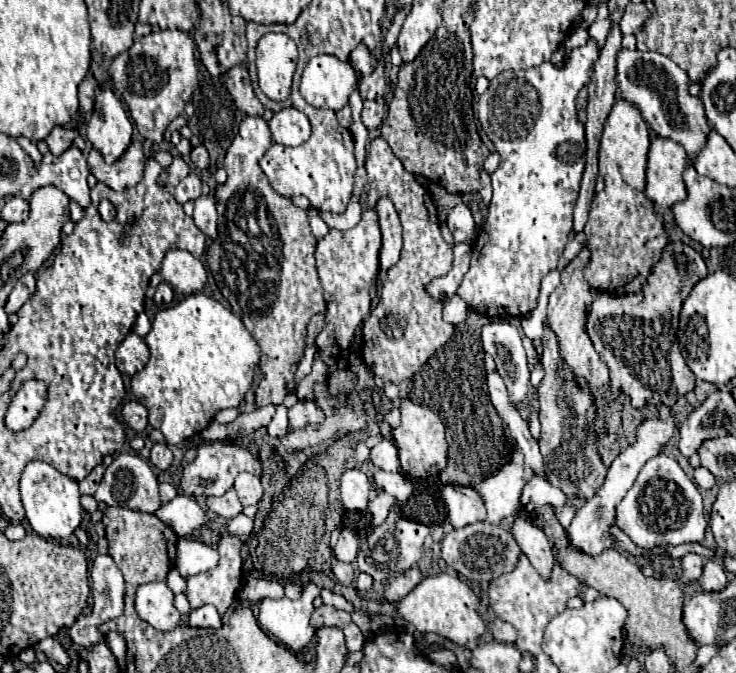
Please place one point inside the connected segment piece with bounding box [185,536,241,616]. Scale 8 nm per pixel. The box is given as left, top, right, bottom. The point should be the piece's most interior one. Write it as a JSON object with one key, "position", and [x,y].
{"position":[218,586]}

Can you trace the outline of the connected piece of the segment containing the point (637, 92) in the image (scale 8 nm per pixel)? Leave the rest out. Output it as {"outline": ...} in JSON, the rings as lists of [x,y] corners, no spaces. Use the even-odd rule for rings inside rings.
{"outline":[[[619,50],[615,84],[619,88],[617,96],[637,106],[641,116],[649,122],[649,126],[653,126],[653,130],[659,136],[677,140],[687,150],[689,162],[699,154],[709,132],[703,102],[701,98],[689,96],[687,74],[673,60],[669,60],[659,52],[649,52],[649,50],[647,52]],[[659,84],[661,84],[661,92],[659,92]]]}

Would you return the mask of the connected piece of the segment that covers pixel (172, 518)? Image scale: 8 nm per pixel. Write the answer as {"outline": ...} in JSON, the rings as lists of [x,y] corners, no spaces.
{"outline":[[[175,496],[157,510],[157,518],[165,522],[177,536],[189,536],[193,530],[209,524],[207,512],[191,496]]]}

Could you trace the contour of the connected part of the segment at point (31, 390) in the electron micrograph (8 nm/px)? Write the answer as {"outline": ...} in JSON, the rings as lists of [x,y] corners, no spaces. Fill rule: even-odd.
{"outline":[[[27,380],[11,398],[5,412],[5,426],[11,432],[23,432],[37,420],[47,402],[47,384],[43,380]]]}

